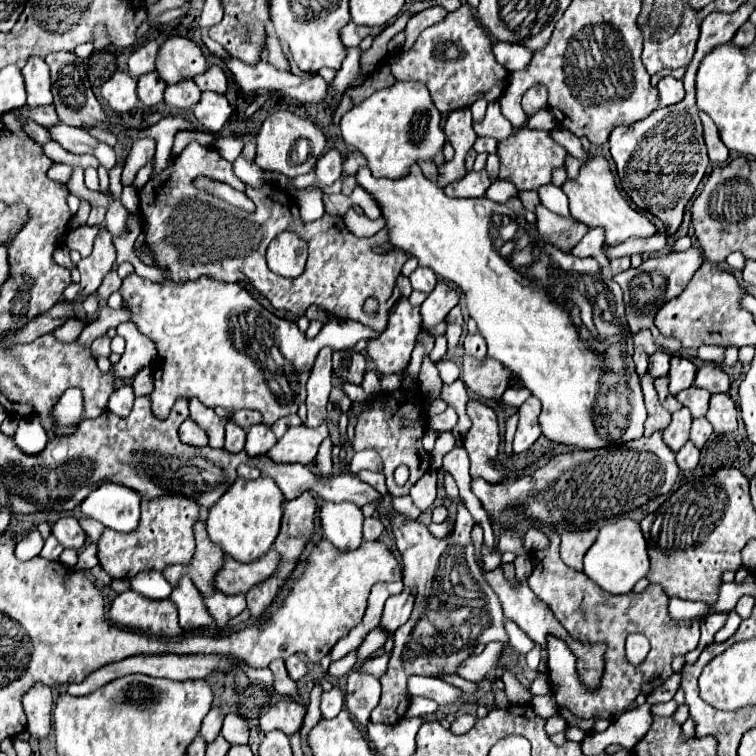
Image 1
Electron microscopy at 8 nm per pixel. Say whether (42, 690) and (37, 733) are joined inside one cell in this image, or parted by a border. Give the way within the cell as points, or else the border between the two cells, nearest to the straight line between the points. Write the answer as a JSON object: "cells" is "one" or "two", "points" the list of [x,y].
{"cells":"one","points":[[39,712]]}

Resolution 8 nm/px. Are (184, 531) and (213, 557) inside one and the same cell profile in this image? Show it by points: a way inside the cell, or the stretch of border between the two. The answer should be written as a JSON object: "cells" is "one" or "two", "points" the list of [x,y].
{"cells":"two","points":[[162,572],[168,565],[187,565],[189,562],[192,562],[195,553],[194,525],[196,525],[196,523],[198,521],[201,521],[203,518]]}

